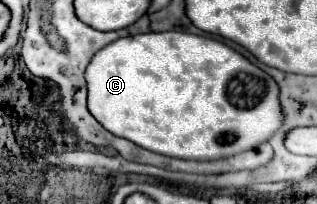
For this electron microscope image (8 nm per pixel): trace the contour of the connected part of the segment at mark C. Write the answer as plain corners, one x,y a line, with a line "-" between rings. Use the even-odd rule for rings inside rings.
166,31
166,33
142,33
142,35
128,35
118,41
112,41
104,49
100,49
88,63
86,67
86,89
88,89
88,111
100,125
110,131
116,137
124,137
148,151
168,155
168,157
178,157
178,159
196,159
196,161
208,161
208,159
220,159
220,157
232,157
242,151
254,149
260,143
268,141
270,135
280,127
280,121
284,121
284,115
280,113
280,101
278,101
278,89
276,83
272,83
272,77
268,77
262,69
252,65
248,59
244,59
240,53
230,49
228,45
206,39
200,35
190,35
190,33
178,33
178,31

